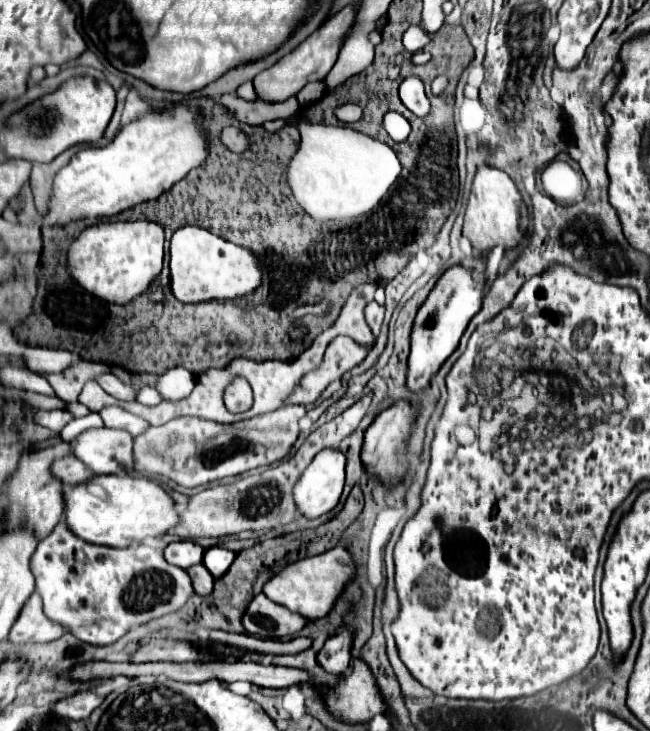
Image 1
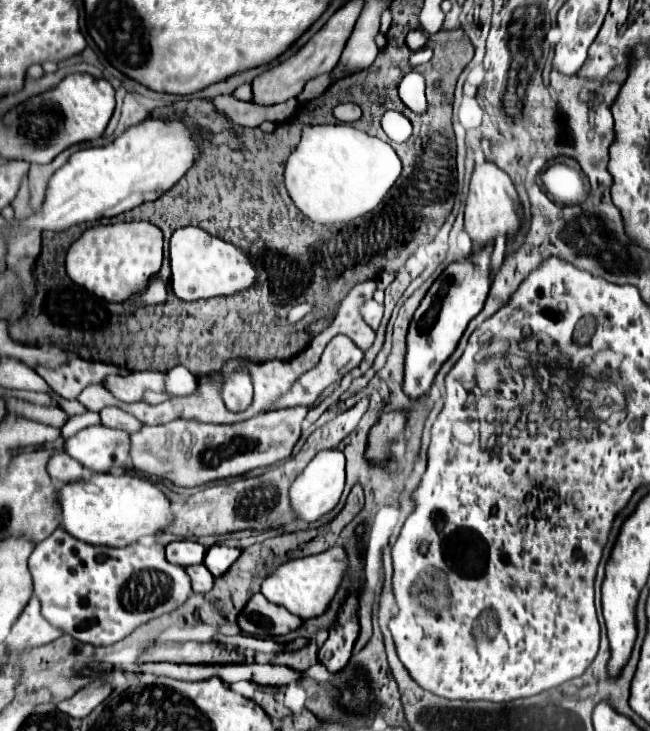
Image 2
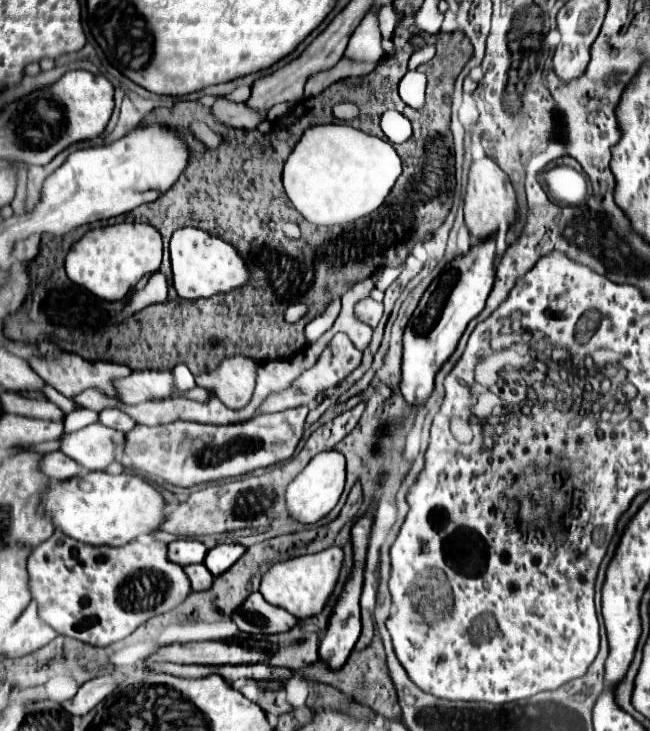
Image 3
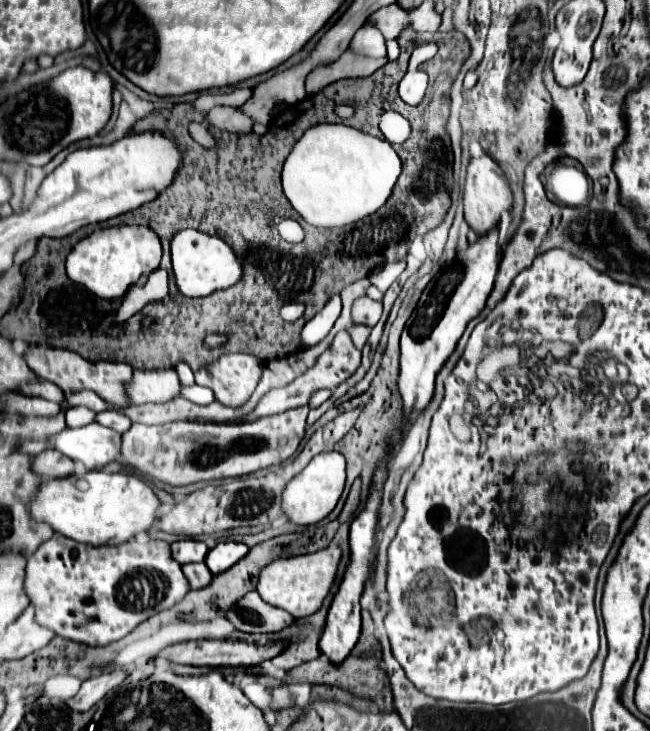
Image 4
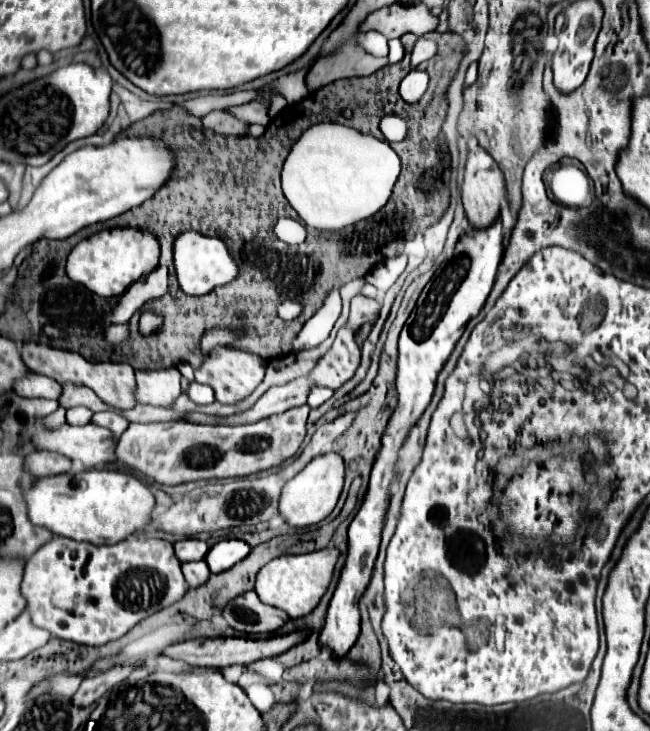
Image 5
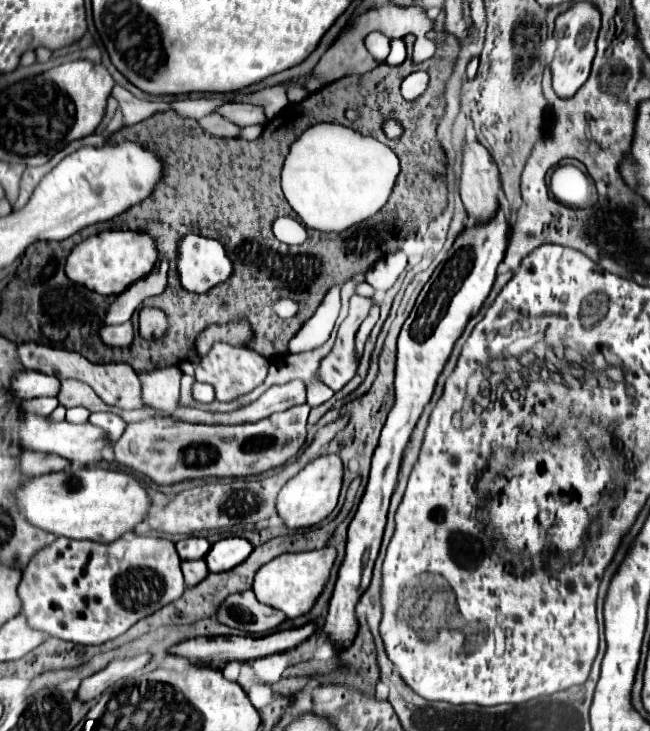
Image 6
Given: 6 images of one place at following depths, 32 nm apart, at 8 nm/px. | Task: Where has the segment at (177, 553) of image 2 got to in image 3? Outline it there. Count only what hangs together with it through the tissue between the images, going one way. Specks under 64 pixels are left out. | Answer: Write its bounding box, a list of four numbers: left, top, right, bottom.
[168,540,208,566]

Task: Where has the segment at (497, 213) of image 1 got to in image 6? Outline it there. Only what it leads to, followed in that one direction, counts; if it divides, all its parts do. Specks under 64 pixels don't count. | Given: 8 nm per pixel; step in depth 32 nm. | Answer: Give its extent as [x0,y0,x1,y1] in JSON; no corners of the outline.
[460,140,500,222]

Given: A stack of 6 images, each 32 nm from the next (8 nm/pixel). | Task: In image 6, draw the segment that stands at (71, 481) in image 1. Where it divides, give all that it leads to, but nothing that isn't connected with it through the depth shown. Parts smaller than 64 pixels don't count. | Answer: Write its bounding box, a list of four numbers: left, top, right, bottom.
[18,450,70,476]

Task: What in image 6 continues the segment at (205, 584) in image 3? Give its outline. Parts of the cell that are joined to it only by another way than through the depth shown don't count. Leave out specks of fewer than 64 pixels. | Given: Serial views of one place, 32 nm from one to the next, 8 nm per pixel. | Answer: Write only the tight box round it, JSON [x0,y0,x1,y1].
[182,560,208,586]

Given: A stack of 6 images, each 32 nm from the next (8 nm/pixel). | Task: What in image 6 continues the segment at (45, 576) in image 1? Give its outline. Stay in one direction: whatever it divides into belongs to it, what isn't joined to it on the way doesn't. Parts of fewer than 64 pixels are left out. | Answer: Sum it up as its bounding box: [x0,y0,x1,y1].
[18,534,186,646]

